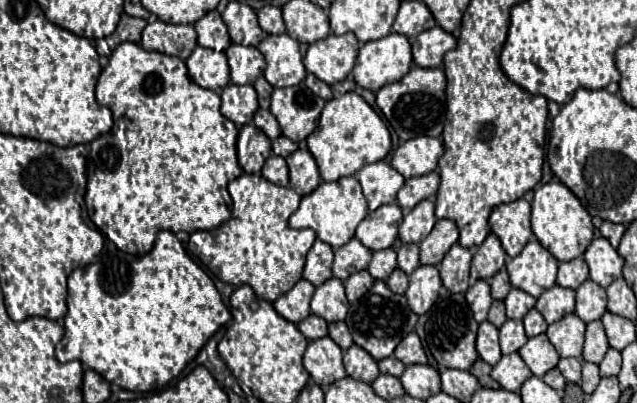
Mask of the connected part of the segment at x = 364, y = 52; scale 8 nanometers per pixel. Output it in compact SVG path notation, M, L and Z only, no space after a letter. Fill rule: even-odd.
M390 33L360 47L352 75L360 87L376 93L380 87L400 81L410 67L410 41L400 33Z

